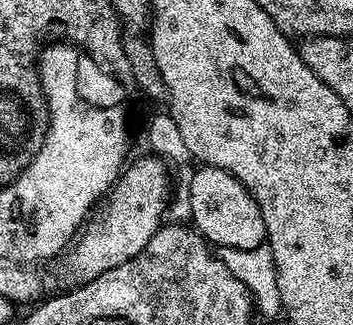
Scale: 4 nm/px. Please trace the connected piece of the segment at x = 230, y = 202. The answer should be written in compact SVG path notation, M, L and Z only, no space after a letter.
M199 165L192 170L189 209L194 230L216 248L252 251L255 247L264 246L267 230L257 201L247 192L245 185L225 169Z

